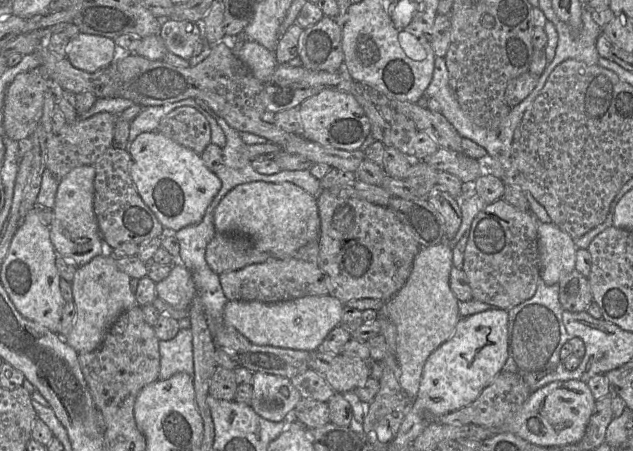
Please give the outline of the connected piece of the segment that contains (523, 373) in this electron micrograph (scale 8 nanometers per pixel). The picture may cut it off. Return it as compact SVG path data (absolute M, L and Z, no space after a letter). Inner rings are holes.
M542 279L538 282L538 287L534 296L523 303L509 309L508 312L508 358L503 367L504 371L518 374L528 385L531 393L554 382L578 380L587 383L596 375L601 375L597 371L599 368L599 357L589 357L588 352L581 358L579 368L573 371L566 369L564 362L560 359L562 346L568 342L570 336L563 323L563 307L559 301L558 285L546 285Z

